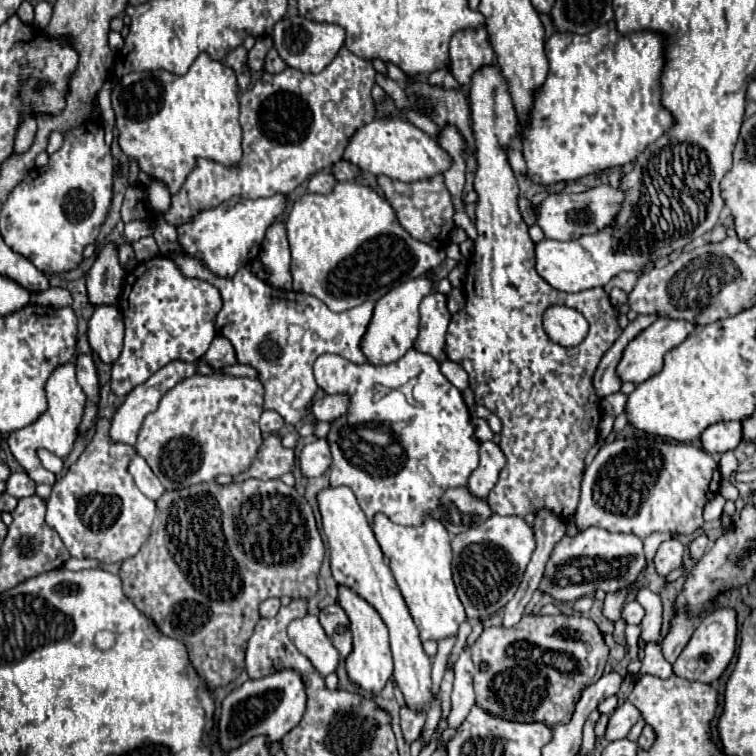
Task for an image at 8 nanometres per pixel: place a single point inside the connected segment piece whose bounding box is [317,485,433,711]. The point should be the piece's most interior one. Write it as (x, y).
(357, 561)

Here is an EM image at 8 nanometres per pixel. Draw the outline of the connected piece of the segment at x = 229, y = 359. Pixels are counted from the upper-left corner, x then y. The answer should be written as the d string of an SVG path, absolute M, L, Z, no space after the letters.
M217 335L209 347L209 351L203 357L211 367L225 367L225 365L233 365L235 363L235 351L233 345L227 339L221 339L221 335Z

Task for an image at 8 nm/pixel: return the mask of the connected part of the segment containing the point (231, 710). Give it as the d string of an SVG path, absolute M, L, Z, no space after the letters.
M283 669L263 679L249 679L239 689L231 691L221 705L219 743L225 751L239 747L253 735L265 735L269 743L277 743L301 721L305 705L307 705L305 681L293 669Z

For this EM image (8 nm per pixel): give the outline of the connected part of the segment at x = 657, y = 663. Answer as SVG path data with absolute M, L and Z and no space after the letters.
M647 645L645 647L645 656L639 673L629 673L627 681L637 683L643 675L655 675L659 679L669 679L673 675L673 667L665 661L661 647L659 645Z

